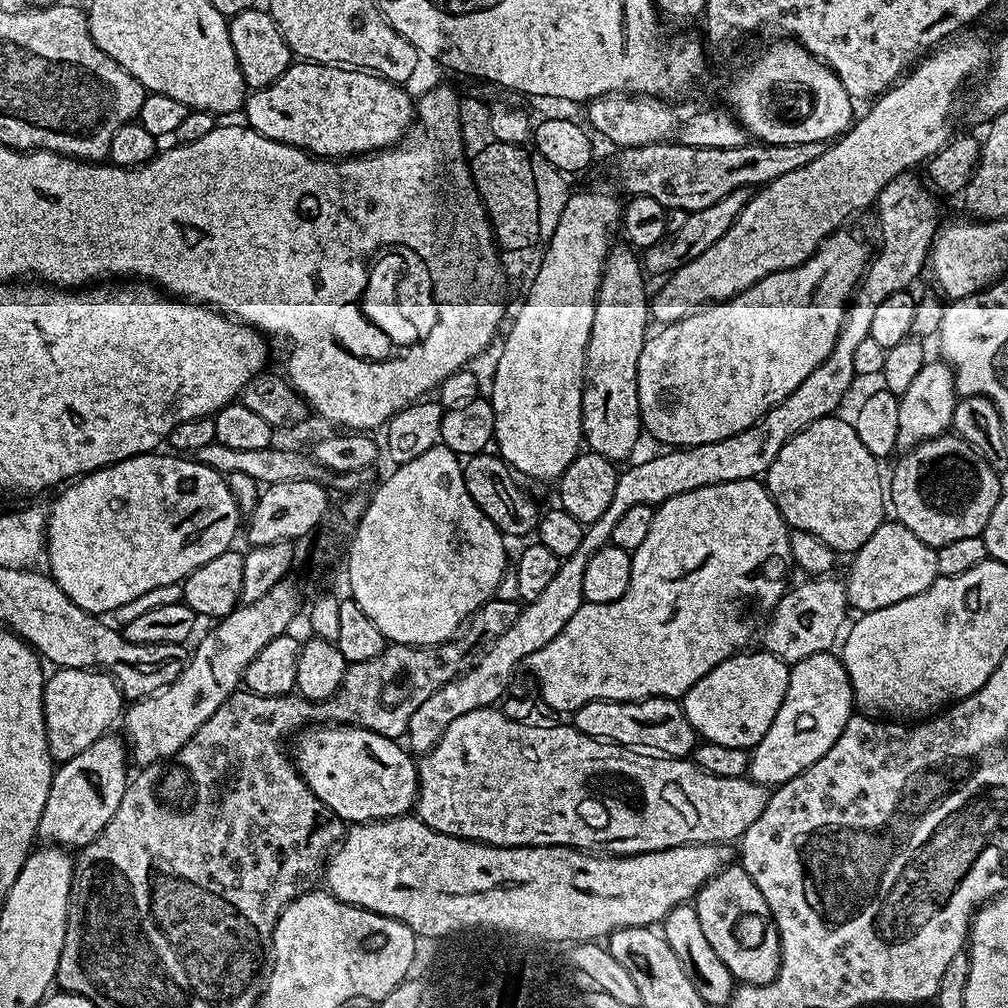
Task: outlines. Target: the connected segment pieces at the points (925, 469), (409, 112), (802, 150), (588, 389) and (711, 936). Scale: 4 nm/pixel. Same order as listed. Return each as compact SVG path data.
M955 434L935 436L933 440L924 440L916 447L907 449L896 464L890 480L890 508L896 511L895 519L910 534L918 534L922 542L932 548L946 546L946 542L955 542L958 538L974 538L983 533L990 514L994 511L994 502L998 502L1002 491L1001 473L980 457L980 453Z
M294 62L270 86L257 88L245 99L242 109L243 115L248 115L246 120L247 127L253 128L258 134L262 134L271 140L277 140L283 144L292 144L304 152L310 152L317 158L351 158L353 156L362 156L373 152L381 152L383 148L390 148L394 144L400 143L408 134L409 128L414 123L414 100L404 93L405 89L398 84L391 84L389 80L375 72L365 72L347 66L333 66L331 64L314 64L311 62Z
M675 142L638 145L636 148L625 148L616 160L616 180L620 188L632 196L649 196L654 198L663 208L677 208L688 213L706 210L706 206L714 206L714 202L722 202L728 194L739 188L757 189L759 186L774 182L774 178L782 178L782 174L790 174L790 170L798 170L806 166L806 162L814 162L818 154L825 150L825 142L802 142L801 144L766 144L750 142L746 146L734 146L734 150L710 150L682 146Z
M613 247L604 263L594 306L594 326L590 326L590 342L586 346L580 419L583 443L613 462L626 459L642 437L638 357L650 335L650 288L648 292L644 285L646 272L637 253L625 247Z
M729 866L720 869L714 878L710 878L701 886L694 897L694 907L698 914L698 926L702 926L702 934L706 934L706 942L710 942L714 954L726 962L726 970L740 984L769 984L780 969L780 935L776 929L776 921L769 918L772 911L766 906L766 898L762 898L762 890L754 886L754 878L746 874L742 866Z

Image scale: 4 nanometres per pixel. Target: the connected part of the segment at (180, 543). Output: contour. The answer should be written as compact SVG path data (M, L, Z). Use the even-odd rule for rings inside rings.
M155 451L145 452L142 456L117 460L98 469L97 472L89 472L79 477L75 482L69 483L63 489L65 492L53 502L52 509L50 507L47 509L46 560L48 556L48 564L52 567L50 575L62 590L62 594L66 594L66 598L70 598L70 602L74 602L74 606L87 612L112 614L116 608L124 603L133 602L136 598L141 598L142 594L146 594L147 591L183 582L191 572L198 570L198 566L206 566L206 562L210 562L210 558L218 558L218 554L227 552L233 547L232 539L235 538L236 531L239 528L241 531L242 528L242 516L240 520L240 512L236 509L236 496L232 493L231 486L224 481L227 479L221 473L215 472L213 468L207 468L205 464L199 463L195 459L185 458L180 454L156 455L160 454Z

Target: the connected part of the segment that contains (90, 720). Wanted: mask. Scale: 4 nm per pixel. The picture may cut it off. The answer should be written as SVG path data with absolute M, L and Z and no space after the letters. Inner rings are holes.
M56 668L44 682L46 742L53 761L63 762L82 754L112 723L122 716L120 687L107 672L91 668Z

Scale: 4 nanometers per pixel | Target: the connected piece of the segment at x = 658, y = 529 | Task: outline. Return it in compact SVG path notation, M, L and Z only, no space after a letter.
M756 478L711 484L702 486L698 490L680 492L677 496L671 496L655 509L650 534L646 534L642 546L638 546L635 552L631 553L630 586L626 586L626 594L622 594L622 598L609 604L584 603L578 610L578 614L574 614L574 618L570 618L570 622L562 626L562 634L558 634L558 638L546 642L542 650L534 650L534 654L530 654L530 658L524 660L523 667L532 671L532 676L540 687L539 699L544 700L546 706L553 708L558 714L564 712L575 714L579 708L595 700L645 700L651 696L684 697L690 690L690 686L694 686L694 682L710 674L710 670L714 670L718 662L747 649L751 645L748 643L755 636L757 639L762 625L776 608L776 603L784 597L786 591L784 579L788 576L788 567L791 569L794 564L790 554L789 531L767 487Z

